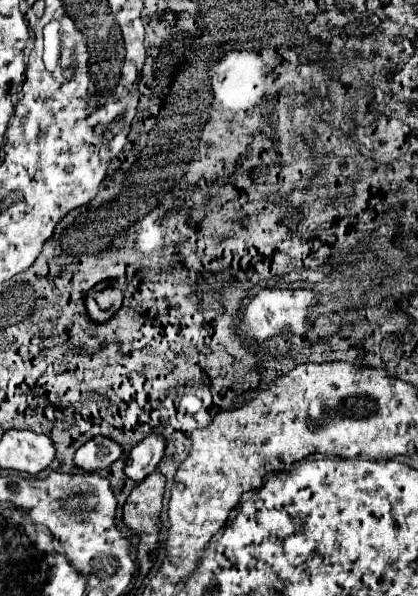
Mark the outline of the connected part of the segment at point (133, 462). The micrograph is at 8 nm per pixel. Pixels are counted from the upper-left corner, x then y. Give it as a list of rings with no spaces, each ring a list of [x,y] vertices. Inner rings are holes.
[[[148,435],[146,439],[142,439],[132,451],[130,457],[126,461],[124,473],[134,479],[136,483],[144,481],[160,463],[160,459],[164,457],[164,449],[166,449],[166,437],[162,435]]]

